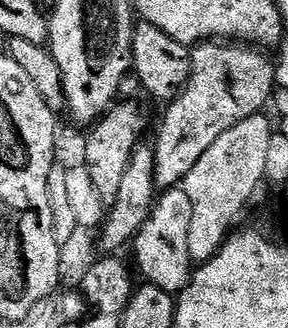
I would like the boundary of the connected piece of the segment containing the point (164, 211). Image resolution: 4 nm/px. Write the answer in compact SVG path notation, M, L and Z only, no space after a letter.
M175 187L172 189L167 189L165 192L161 194L161 197L155 202L154 210L151 211L150 217L144 223L144 227L141 229L138 234L135 235L133 242L132 242L132 250L134 249L134 261L133 264L136 266L138 264L138 269L142 272L141 280L148 285L155 285L156 287L160 287L160 291L168 291L172 294L179 294L182 292L183 289L186 288L187 285L190 283L190 278L192 276L192 262L190 256L188 255L188 230L190 224L192 223L192 202L189 201L188 195L186 194L185 188L182 187Z

